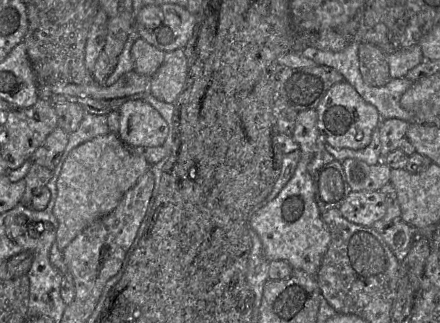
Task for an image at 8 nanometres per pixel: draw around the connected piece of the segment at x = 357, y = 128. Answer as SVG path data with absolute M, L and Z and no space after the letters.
M347 81L333 85L319 102L315 110L318 114L318 130L320 132L321 139L326 144L335 148L359 150L367 147L371 141L374 129L378 127L382 121L377 108L366 102Z

